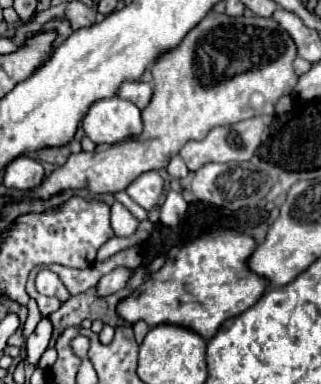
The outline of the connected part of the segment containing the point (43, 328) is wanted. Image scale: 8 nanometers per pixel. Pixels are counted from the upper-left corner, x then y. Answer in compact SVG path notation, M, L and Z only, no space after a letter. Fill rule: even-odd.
M42 318L36 326L36 330L28 336L28 360L36 366L40 356L44 354L44 350L48 348L52 336L52 322L50 318Z

